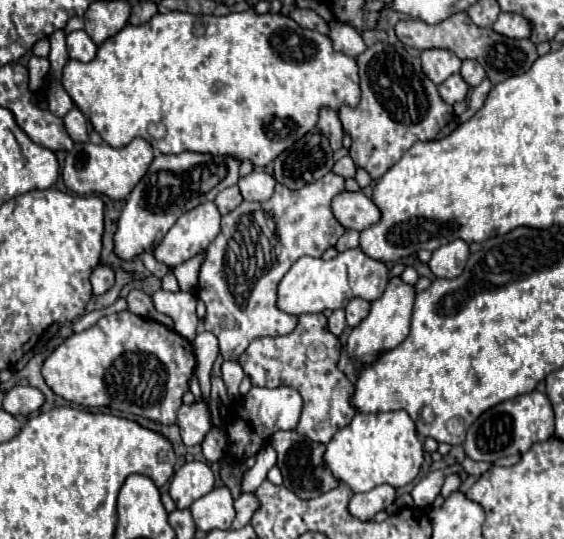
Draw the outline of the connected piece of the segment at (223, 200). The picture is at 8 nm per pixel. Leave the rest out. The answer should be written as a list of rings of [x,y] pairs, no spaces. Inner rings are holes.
[[[229,186],[229,188],[221,190],[221,192],[217,194],[217,198],[215,198],[215,206],[219,208],[221,214],[231,212],[231,210],[237,208],[241,202],[243,202],[243,198],[241,198],[241,192],[239,192],[237,186]]]

